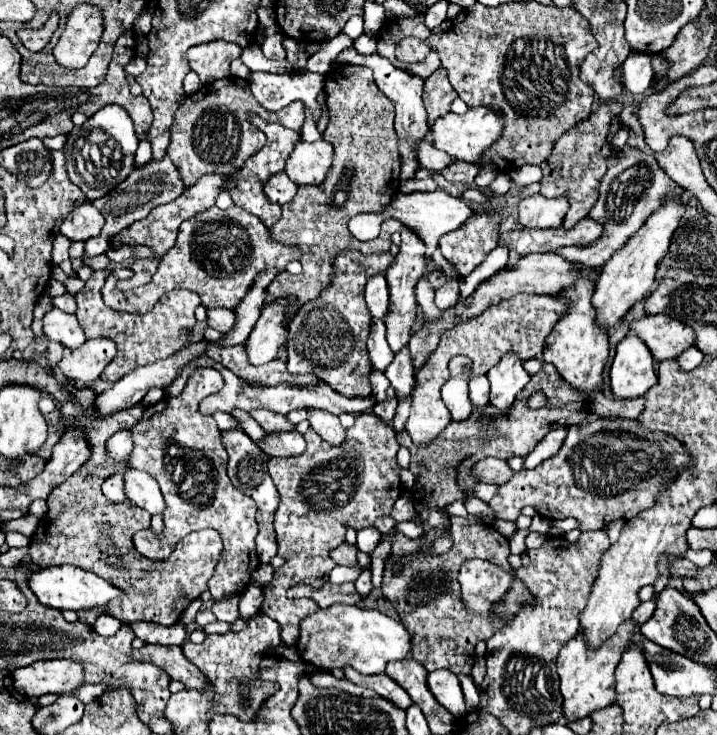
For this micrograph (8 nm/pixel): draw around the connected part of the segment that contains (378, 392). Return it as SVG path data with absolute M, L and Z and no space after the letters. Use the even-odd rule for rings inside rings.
M372 370L372 374L370 374L370 384L372 384L372 396L374 396L378 402L382 402L382 400L386 398L386 390L388 390L388 386L390 386L388 378L384 376L384 372Z

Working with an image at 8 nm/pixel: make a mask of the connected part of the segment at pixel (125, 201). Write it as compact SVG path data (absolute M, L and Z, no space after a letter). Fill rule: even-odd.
M170 158L162 160L162 164L146 164L144 168L138 168L138 170L132 170L130 176L118 184L114 188L114 192L108 192L106 196L102 198L96 198L92 200L90 204L94 208L98 208L102 212L102 216L106 218L106 224L102 228L102 234L96 236L96 238L90 238L86 242L86 256L98 256L98 254L104 254L110 246L108 246L108 238L116 236L118 232L122 232L124 228L128 228L130 224L138 222L138 220L144 220L152 208L160 206L160 204L166 204L166 202L172 202L174 198L178 198L180 194L184 192L184 184L180 180L180 174L176 172L174 164Z

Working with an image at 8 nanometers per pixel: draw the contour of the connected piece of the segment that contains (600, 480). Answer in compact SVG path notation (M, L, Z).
M590 420L568 430L568 436L556 456L544 460L534 470L516 472L498 488L498 494L488 502L488 506L496 512L496 518L502 520L516 520L522 506L534 506L540 516L550 520L576 518L580 532L604 530L612 520L630 520L640 510L646 510L650 504L654 504L654 496L658 496L658 492L688 464L690 456L686 456L686 450L680 448L678 440L672 440L672 436L662 432L652 432L638 424L638 420Z

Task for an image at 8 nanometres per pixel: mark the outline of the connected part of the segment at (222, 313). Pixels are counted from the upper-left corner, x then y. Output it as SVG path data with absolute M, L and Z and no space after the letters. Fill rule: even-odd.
M224 308L208 310L208 326L218 332L228 332L234 326L234 312Z

